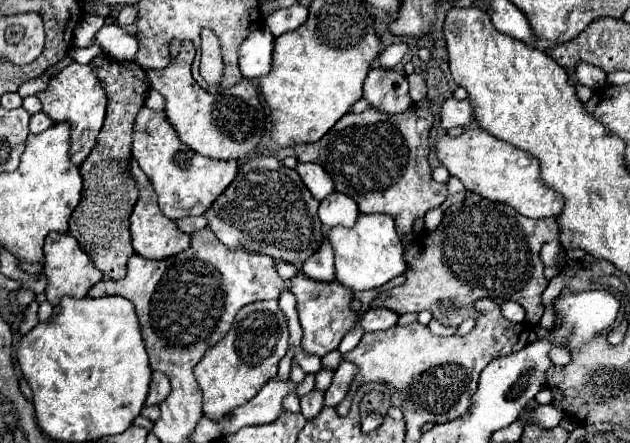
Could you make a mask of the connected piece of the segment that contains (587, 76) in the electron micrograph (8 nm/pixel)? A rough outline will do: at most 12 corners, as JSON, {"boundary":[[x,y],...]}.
{"boundary":[[592,64],[576,68],[576,80],[588,88],[606,84],[606,72]]}

